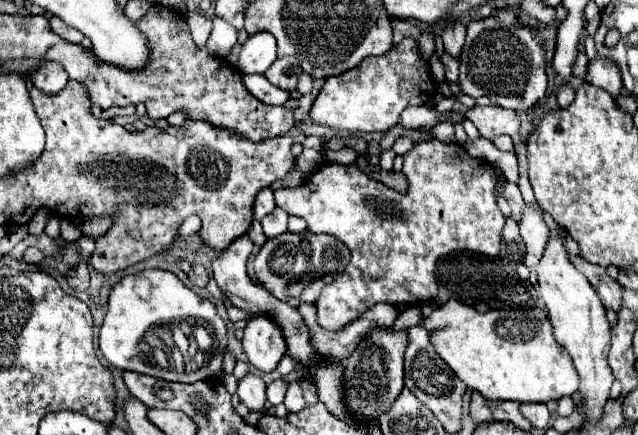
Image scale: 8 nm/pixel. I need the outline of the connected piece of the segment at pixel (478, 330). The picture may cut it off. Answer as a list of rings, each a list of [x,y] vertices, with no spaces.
[[[449,299],[443,307],[435,307],[429,317],[423,319],[423,325],[433,333],[431,343],[435,345],[441,359],[453,369],[453,373],[473,391],[479,391],[485,399],[491,401],[519,401],[519,403],[551,403],[563,397],[571,397],[577,387],[577,371],[569,353],[555,341],[551,323],[545,311],[539,307],[533,309],[493,309],[479,313],[469,305],[463,305],[455,299]]]

